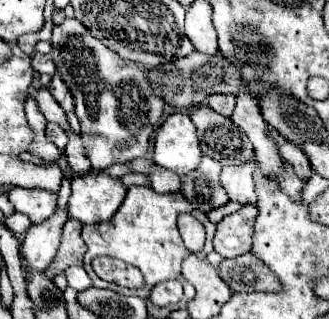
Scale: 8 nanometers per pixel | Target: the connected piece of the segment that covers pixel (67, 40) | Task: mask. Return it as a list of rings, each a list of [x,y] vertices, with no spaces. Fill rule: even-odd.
[[[64,19],[64,23],[56,25],[52,43],[60,43],[52,45],[50,57],[56,65],[56,73],[72,91],[82,127],[84,153],[90,155],[92,169],[100,171],[114,163],[144,157],[164,111],[164,101],[154,97],[148,81],[148,67],[122,59],[112,53],[112,49],[106,49],[106,45],[76,19]],[[112,85],[116,85],[116,89]]]

